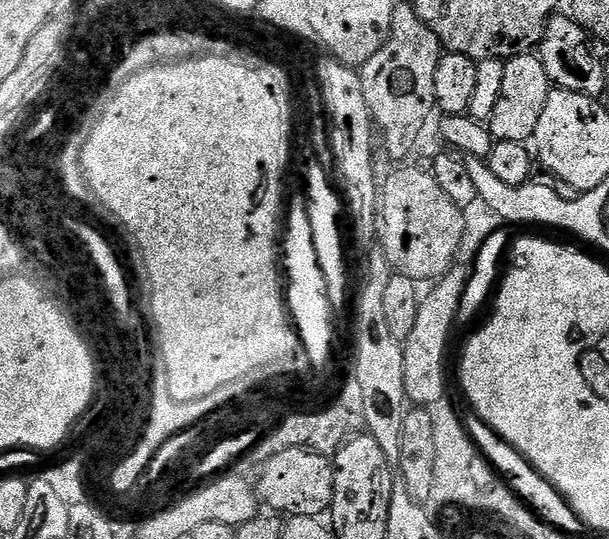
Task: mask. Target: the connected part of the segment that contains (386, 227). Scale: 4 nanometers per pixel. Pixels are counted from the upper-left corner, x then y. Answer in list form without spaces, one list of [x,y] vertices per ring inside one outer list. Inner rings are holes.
[[[415,166],[400,168],[382,184],[382,236],[383,232],[382,247],[391,267],[411,280],[432,282],[453,267],[457,259],[464,233],[464,213],[457,204],[450,202],[450,198],[446,198],[446,194],[442,194],[430,172],[423,172]]]

